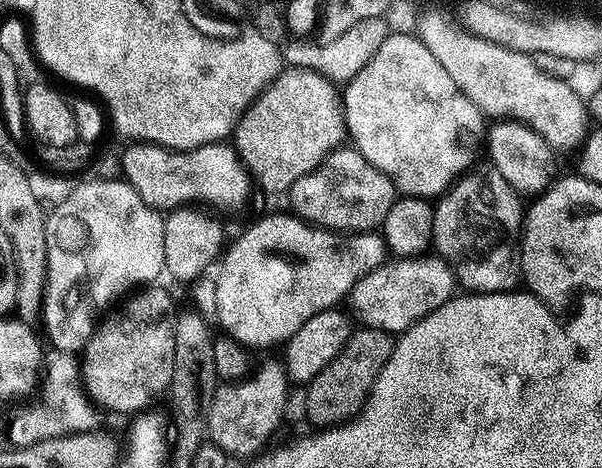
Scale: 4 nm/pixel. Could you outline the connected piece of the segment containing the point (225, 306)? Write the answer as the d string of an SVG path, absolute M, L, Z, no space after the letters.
M292 213L269 214L253 222L224 251L217 279L217 322L224 333L249 347L250 351L280 347L289 341L311 316L334 309L346 301L355 283L387 260L385 239L377 232L334 232L314 228Z

